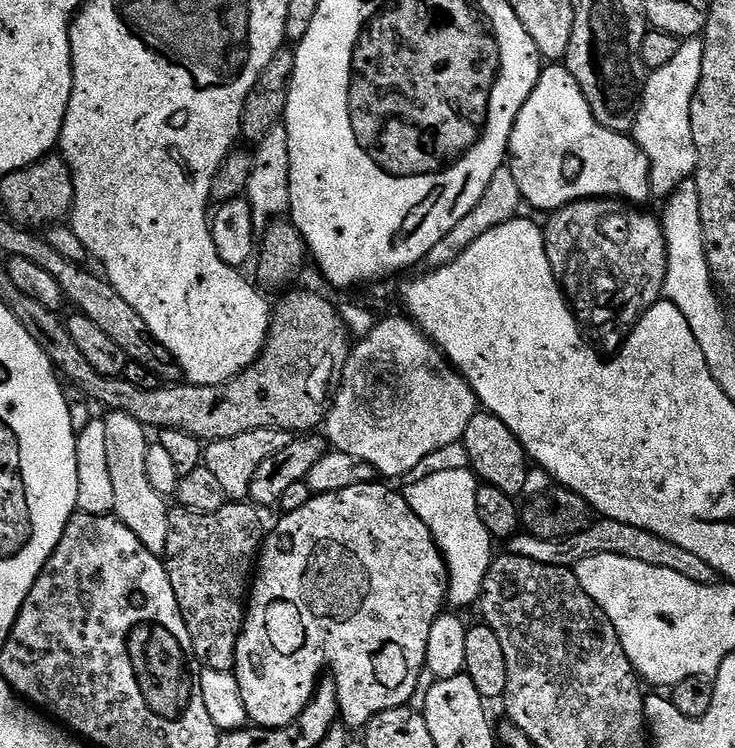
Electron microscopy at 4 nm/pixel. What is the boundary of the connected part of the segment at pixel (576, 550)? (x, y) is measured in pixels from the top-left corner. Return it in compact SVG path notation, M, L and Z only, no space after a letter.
M597 519L589 528L582 530L582 534L574 534L567 540L543 540L537 536L517 534L507 541L506 548L514 556L556 567L572 568L578 561L594 554L618 554L622 558L634 558L634 562L646 562L646 566L674 570L674 574L682 574L682 578L690 578L690 582L715 584L718 580L715 570L702 562L698 554L690 554L690 550L682 550L682 546L674 546L674 542L666 542L666 538L658 534L650 534L638 526L630 526L617 520Z

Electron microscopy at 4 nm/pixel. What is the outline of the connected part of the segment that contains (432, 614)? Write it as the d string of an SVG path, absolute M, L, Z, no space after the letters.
M373 482L371 484L359 484L358 486L350 486L346 490L338 490L337 492L322 492L319 493L313 500L306 506L302 506L302 510L294 510L293 512L283 513L279 518L280 521L276 524L276 529L272 533L267 533L266 539L263 541L262 547L258 553L258 567L254 572L254 579L250 584L250 595L246 600L246 615L244 618L244 628L240 631L240 640L236 643L236 667L234 673L237 678L238 688L241 690L242 703L245 707L248 720L257 728L268 728L275 730L284 730L289 726L295 725L297 721L303 717L306 709L313 703L316 695L316 689L325 675L324 667L328 667L330 671L331 679L336 682L336 704L338 709L344 717L342 717L343 723L347 725L349 729L360 730L364 725L371 722L371 720L378 714L382 714L386 710L394 710L395 708L405 707L409 703L408 700L416 692L416 687L420 684L420 675L425 675L426 672L426 642L430 642L430 626L434 626L434 622L439 618L446 608L446 601L448 599L448 570L444 562L444 556L440 552L438 545L432 537L430 530L427 528L426 523L422 522L421 518L418 518L418 514L411 509L411 506L407 504L406 498L399 492L392 488L387 488L386 485L380 484L384 482Z

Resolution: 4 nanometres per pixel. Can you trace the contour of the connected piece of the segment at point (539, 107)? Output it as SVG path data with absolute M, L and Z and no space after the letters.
M560 62L549 63L541 71L530 98L526 98L512 127L508 156L514 182L518 182L518 190L525 205L555 210L574 204L577 200L619 198L632 206L644 206L652 196L646 154L640 151L631 135L610 130L602 126L598 118L594 118L578 82L574 82L568 69Z

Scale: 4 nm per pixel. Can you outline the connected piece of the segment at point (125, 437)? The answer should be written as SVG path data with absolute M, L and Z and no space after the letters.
M108 412L103 422L106 426L106 463L110 466L110 478L114 485L114 515L136 535L146 550L163 557L170 504L158 494L158 490L154 490L154 486L150 486L150 478L146 478L149 429L130 418L130 414L121 412Z

